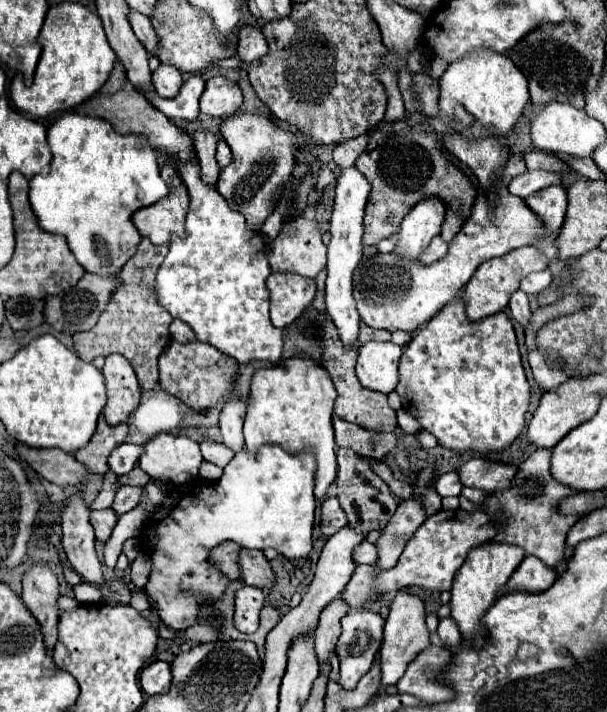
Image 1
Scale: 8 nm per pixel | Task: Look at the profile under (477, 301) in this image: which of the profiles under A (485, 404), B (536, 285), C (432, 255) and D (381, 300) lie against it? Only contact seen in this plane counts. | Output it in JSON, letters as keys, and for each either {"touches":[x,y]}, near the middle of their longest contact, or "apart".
{"A":{"touches":[468,317]},"B":{"touches":[529,274]},"C":"apart","D":{"touches":[487,260]}}

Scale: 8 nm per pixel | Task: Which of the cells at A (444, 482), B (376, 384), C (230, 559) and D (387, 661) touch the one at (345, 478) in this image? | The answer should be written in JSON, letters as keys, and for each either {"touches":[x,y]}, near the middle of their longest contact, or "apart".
{"A":"apart","B":"apart","C":"apart","D":"apart"}

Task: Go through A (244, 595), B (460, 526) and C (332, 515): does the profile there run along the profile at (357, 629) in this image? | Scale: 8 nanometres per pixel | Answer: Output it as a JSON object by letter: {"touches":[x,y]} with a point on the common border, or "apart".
{"A":"apart","B":{"touches":[356,609]},"C":"apart"}

